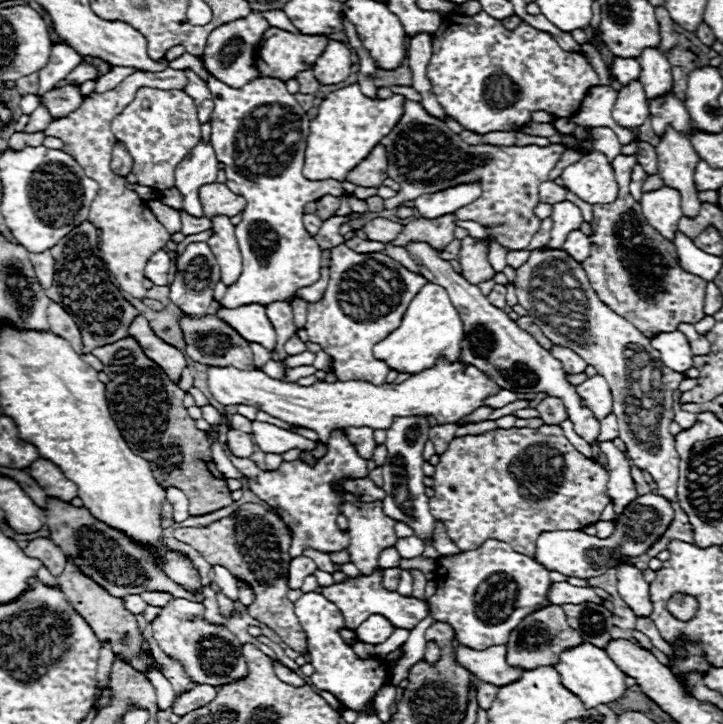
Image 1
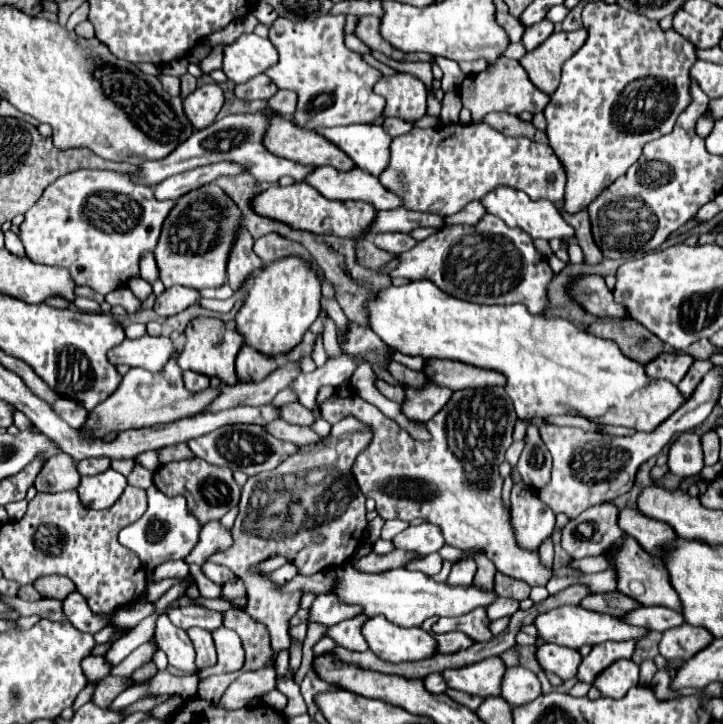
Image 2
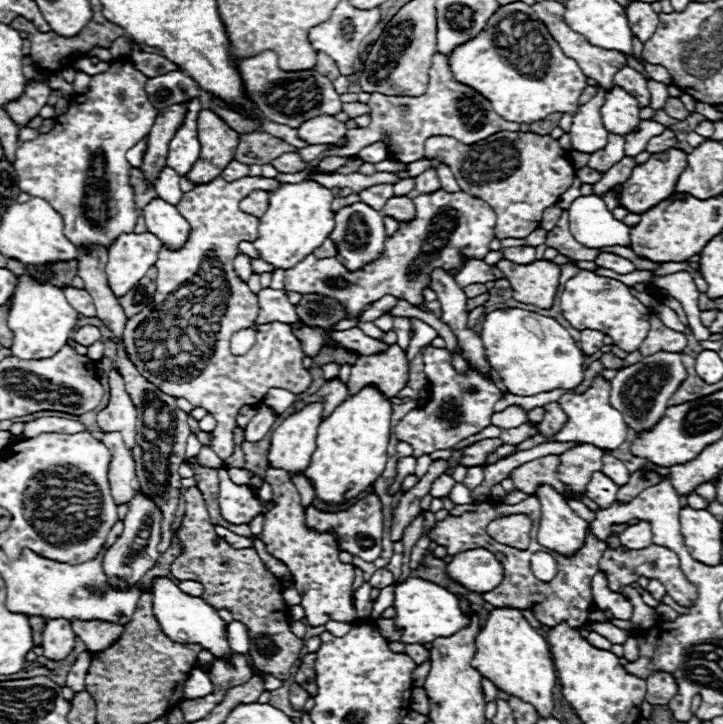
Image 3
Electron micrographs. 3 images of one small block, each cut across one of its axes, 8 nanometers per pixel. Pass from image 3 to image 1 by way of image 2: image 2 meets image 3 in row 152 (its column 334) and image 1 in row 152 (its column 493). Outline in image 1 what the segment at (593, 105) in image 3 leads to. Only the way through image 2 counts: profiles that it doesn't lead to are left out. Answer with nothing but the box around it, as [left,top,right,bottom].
[562,150,618,204]

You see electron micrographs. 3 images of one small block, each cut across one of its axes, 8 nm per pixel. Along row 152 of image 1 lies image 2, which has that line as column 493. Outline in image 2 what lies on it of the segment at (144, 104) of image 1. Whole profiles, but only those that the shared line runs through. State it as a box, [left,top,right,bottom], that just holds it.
[378,124,566,216]

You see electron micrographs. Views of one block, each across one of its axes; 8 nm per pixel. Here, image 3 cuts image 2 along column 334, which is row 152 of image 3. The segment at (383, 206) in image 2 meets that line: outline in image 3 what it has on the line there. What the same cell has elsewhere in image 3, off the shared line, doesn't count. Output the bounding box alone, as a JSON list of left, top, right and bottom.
[166,98,202,176]

